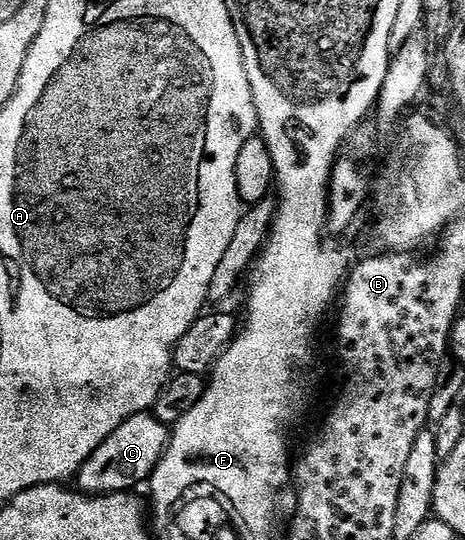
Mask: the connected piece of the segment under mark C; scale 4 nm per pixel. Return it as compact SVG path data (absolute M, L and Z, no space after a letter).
M152 411L127 418L119 430L115 430L115 434L104 440L99 450L92 452L87 462L83 462L75 477L76 487L86 494L104 494L128 492L136 489L136 484L144 485L157 469L157 463L169 445L170 435L170 425L161 422Z

